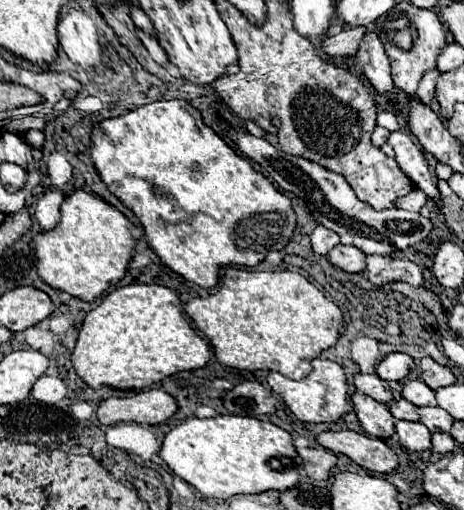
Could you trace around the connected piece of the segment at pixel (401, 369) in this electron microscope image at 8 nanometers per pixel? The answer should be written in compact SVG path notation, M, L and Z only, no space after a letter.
M389 353L377 365L377 375L385 381L403 381L411 373L413 359L405 353Z

